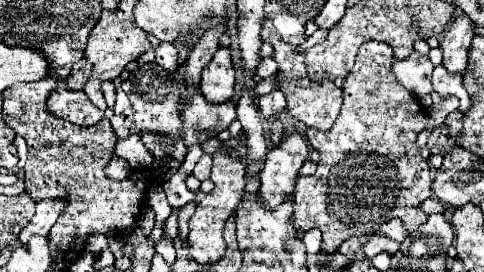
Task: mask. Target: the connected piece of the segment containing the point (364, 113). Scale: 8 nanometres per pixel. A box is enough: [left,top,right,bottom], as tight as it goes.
[293,41,431,253]

